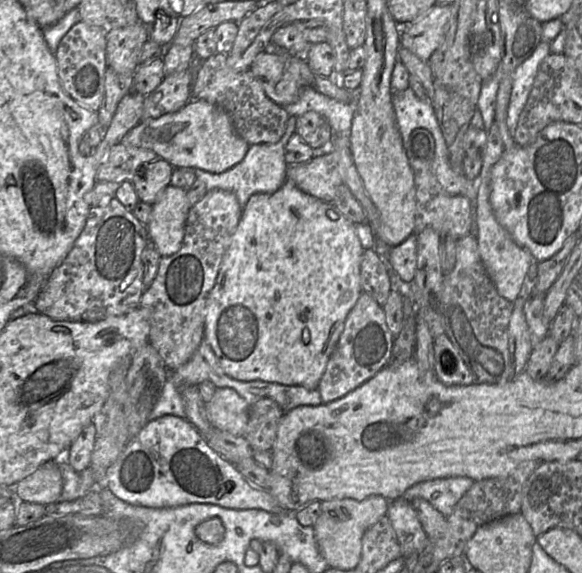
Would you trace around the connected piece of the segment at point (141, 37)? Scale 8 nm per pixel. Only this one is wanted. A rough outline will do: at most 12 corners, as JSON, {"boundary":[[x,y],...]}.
{"boundary":[[142,22],[106,34],[107,67],[134,75],[149,40]]}

